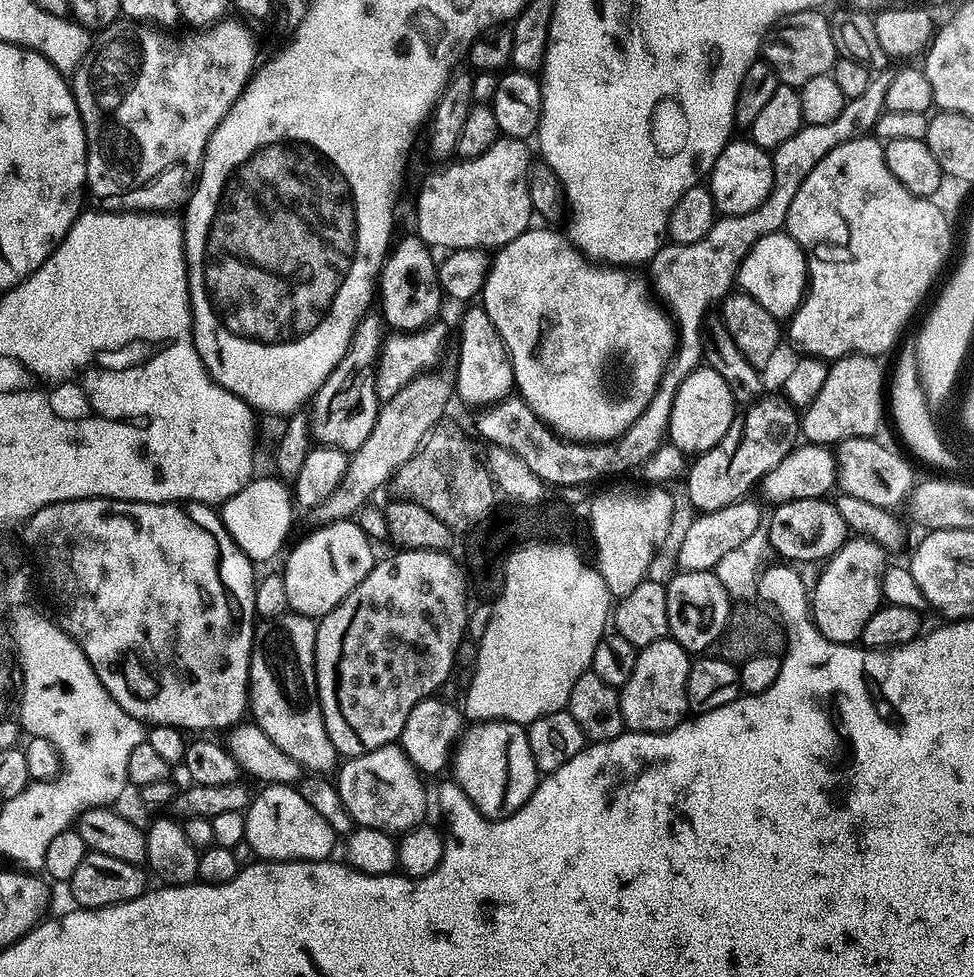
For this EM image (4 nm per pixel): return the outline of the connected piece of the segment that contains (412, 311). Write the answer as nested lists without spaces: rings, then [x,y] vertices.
[[[409,234],[395,241],[385,259],[378,277],[378,306],[383,322],[389,329],[400,334],[418,332],[427,328],[440,316],[442,291],[437,272],[438,260],[433,249],[424,244],[419,236]]]

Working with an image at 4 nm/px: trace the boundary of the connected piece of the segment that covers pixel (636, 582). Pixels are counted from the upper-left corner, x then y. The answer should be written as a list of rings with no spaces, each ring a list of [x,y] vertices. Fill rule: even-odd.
[[[664,488],[604,492],[593,498],[588,516],[598,571],[608,583],[613,597],[625,598],[643,583],[649,575],[648,567],[656,556],[656,548],[667,542],[672,532],[672,519],[676,516],[676,500]]]

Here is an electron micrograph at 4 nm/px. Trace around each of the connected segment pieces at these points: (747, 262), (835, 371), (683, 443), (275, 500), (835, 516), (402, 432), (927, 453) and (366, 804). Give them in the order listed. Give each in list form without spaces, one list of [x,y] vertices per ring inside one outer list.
[[[787,231],[768,234],[766,238],[754,242],[754,246],[746,254],[740,264],[740,271],[736,274],[736,284],[739,291],[758,302],[762,310],[777,318],[791,318],[804,301],[808,286],[808,260]]]
[[[850,355],[835,361],[826,374],[826,382],[822,382],[822,390],[818,390],[818,398],[810,402],[810,406],[802,412],[802,436],[809,444],[837,446],[844,439],[866,439],[875,437],[880,428],[880,419],[886,416],[886,370],[879,359],[870,356]]]
[[[707,366],[698,367],[684,379],[682,386],[678,386],[674,394],[667,439],[670,444],[672,440],[673,449],[685,454],[708,452],[714,446],[718,446],[718,442],[722,442],[727,432],[733,431],[734,421],[737,419],[736,410],[738,403],[732,397],[730,386],[721,374]]]
[[[255,484],[232,493],[229,500],[219,505],[218,511],[232,541],[248,555],[249,560],[259,562],[270,559],[287,538],[292,528],[294,500],[291,495],[283,496],[272,484]]]
[[[831,499],[791,500],[785,504],[777,504],[771,510],[772,517],[767,517],[766,520],[769,526],[769,546],[775,555],[780,555],[777,557],[781,561],[795,562],[797,565],[812,564],[815,560],[826,562],[849,539],[850,530]]]
[[[413,382],[401,388],[379,409],[375,426],[366,442],[353,451],[348,463],[348,474],[338,490],[326,502],[311,509],[313,523],[332,523],[353,517],[368,498],[385,483],[422,447],[426,437],[437,427],[446,406],[446,388],[442,384]]]
[[[912,336],[905,337],[896,355],[898,358],[894,366],[894,372],[890,374],[888,382],[888,412],[902,436],[905,444],[911,452],[920,460],[938,470],[941,464],[950,464],[955,453],[947,449],[934,422],[933,409],[926,398],[926,391],[922,385],[919,374],[919,363],[917,361],[917,342]]]
[[[388,744],[373,752],[345,759],[339,765],[339,772],[340,797],[359,827],[403,834],[425,819],[428,796],[420,781],[423,780],[421,773],[416,771],[403,748],[396,744]]]

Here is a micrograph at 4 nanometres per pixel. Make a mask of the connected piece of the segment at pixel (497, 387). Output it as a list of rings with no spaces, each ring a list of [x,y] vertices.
[[[483,306],[465,307],[464,321],[460,324],[460,357],[456,360],[456,392],[468,404],[480,404],[479,406],[491,406],[500,401],[509,399],[513,391],[516,379],[512,373],[512,360],[508,357],[506,346]]]

